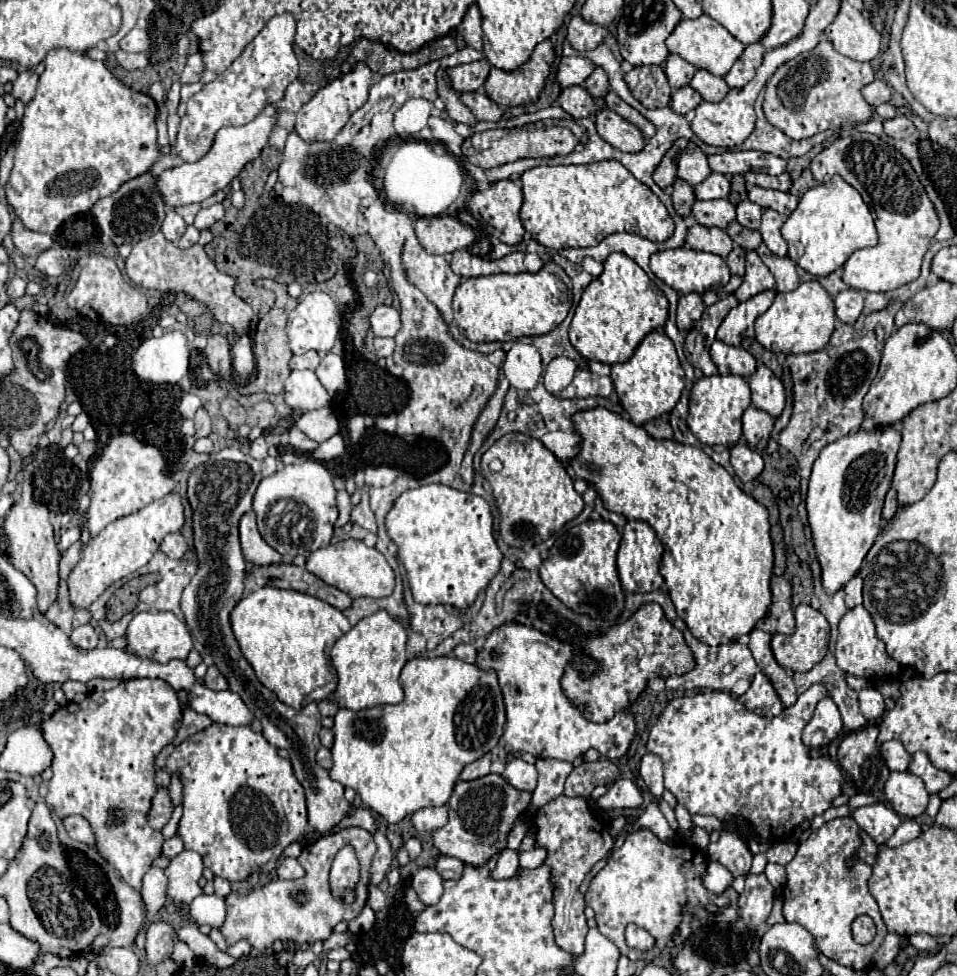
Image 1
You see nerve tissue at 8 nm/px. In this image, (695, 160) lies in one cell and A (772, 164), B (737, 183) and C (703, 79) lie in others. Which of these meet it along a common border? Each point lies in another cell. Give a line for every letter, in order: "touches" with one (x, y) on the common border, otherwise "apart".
A: touches (708, 164)
B: apart
C: apart

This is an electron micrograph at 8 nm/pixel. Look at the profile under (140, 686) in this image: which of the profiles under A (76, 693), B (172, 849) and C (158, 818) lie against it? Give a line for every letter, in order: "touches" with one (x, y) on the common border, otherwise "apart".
A: touches (77, 702)
B: touches (161, 847)
C: touches (148, 811)

